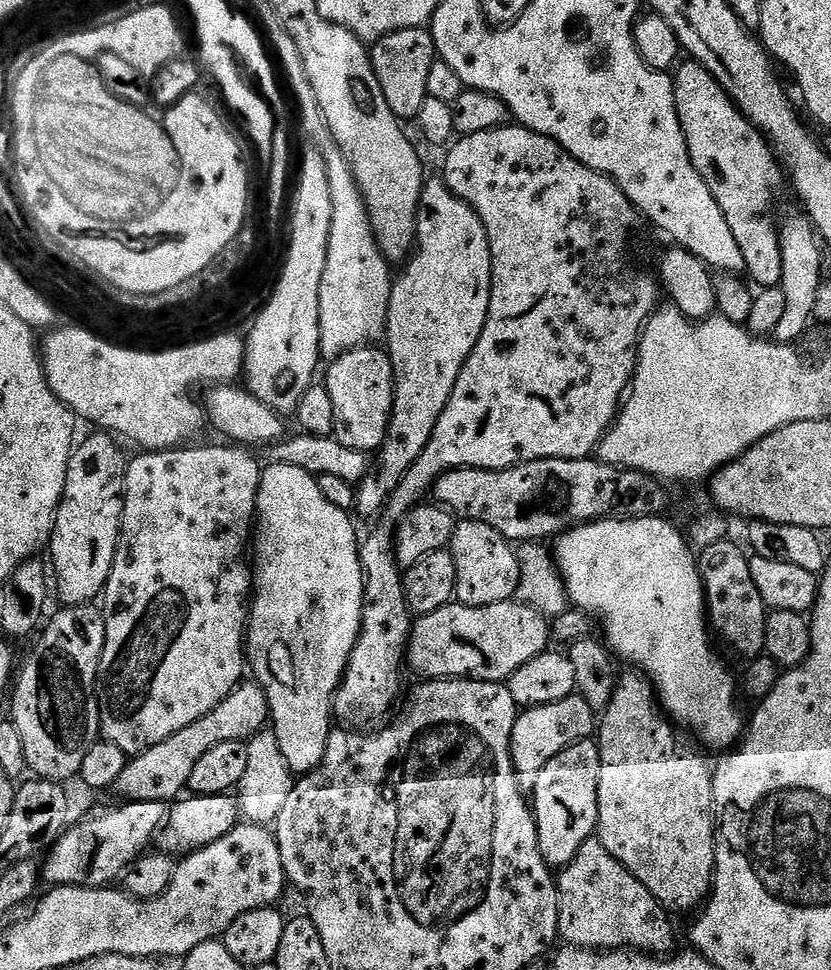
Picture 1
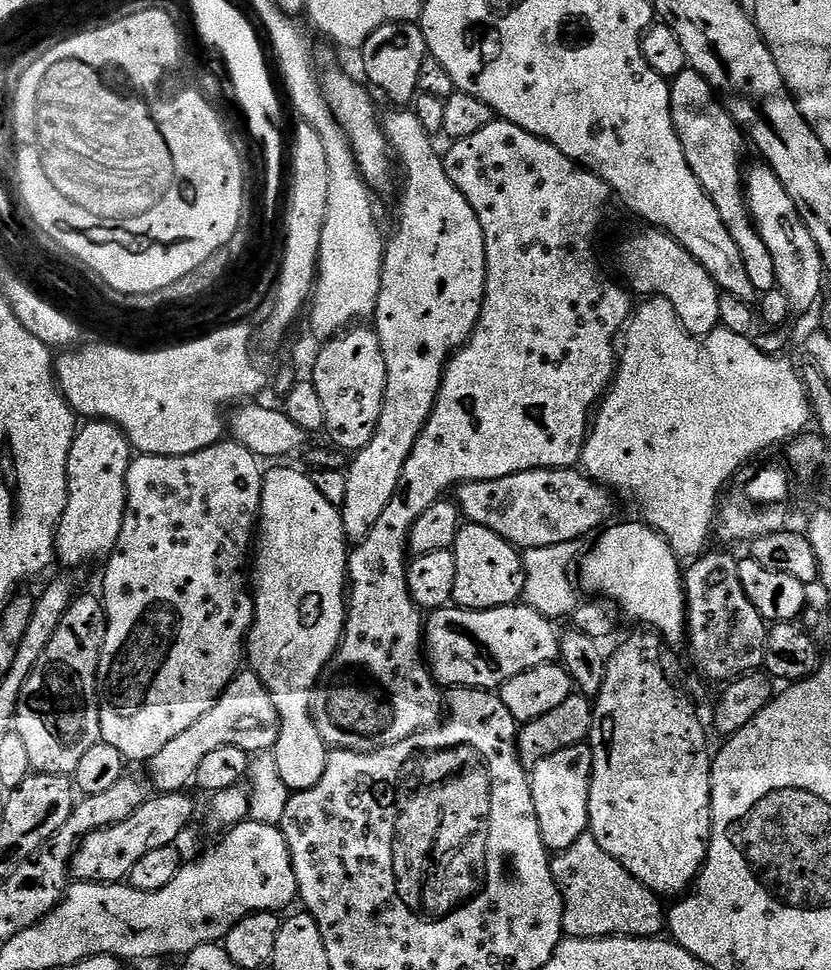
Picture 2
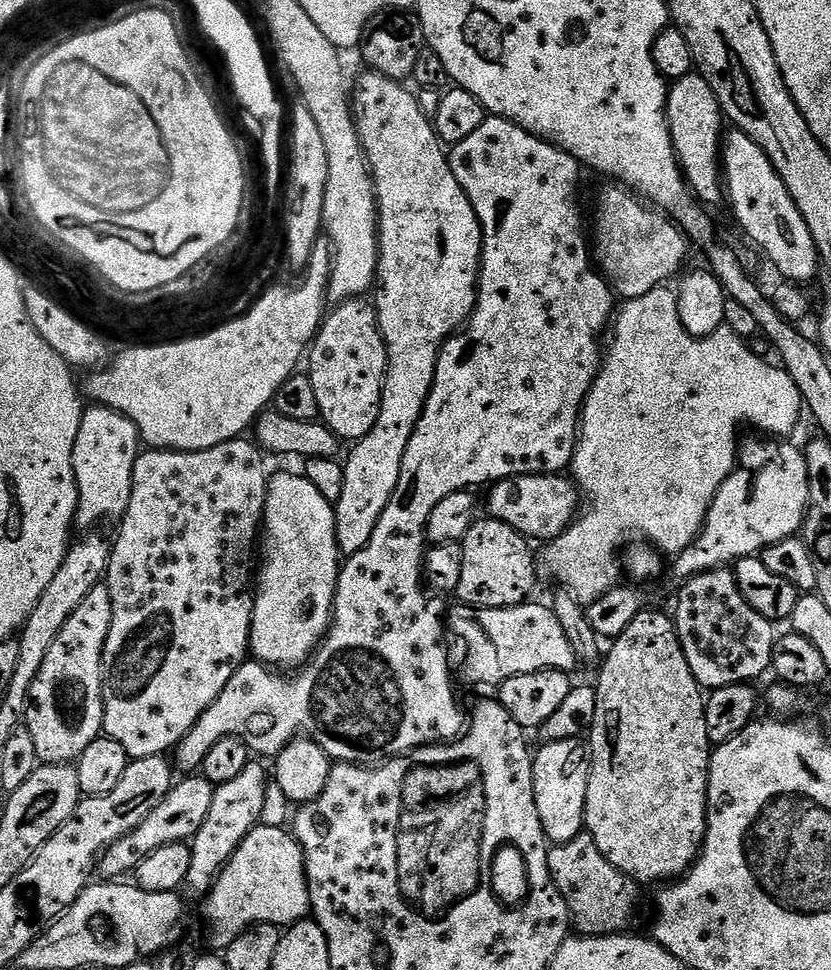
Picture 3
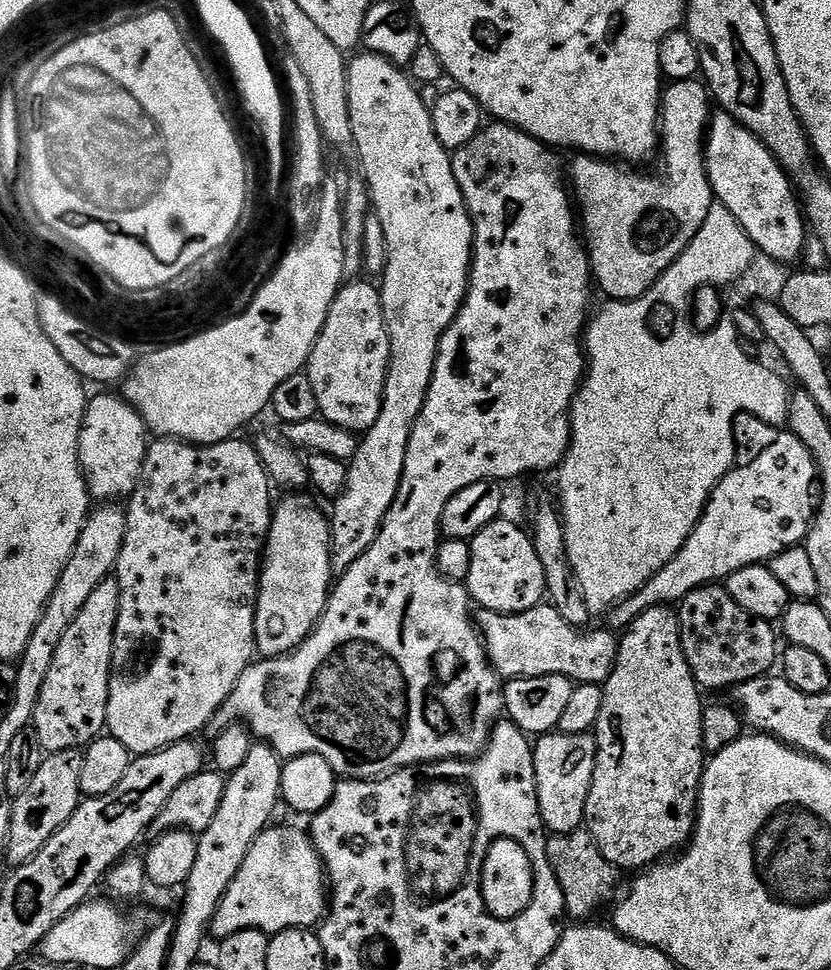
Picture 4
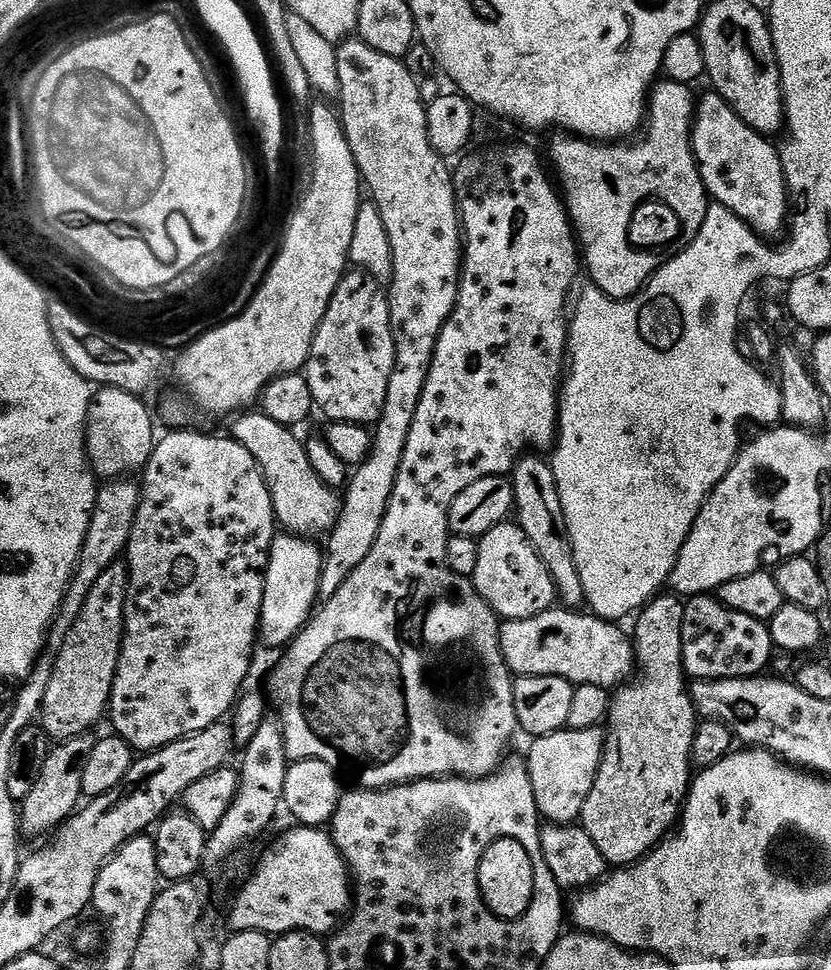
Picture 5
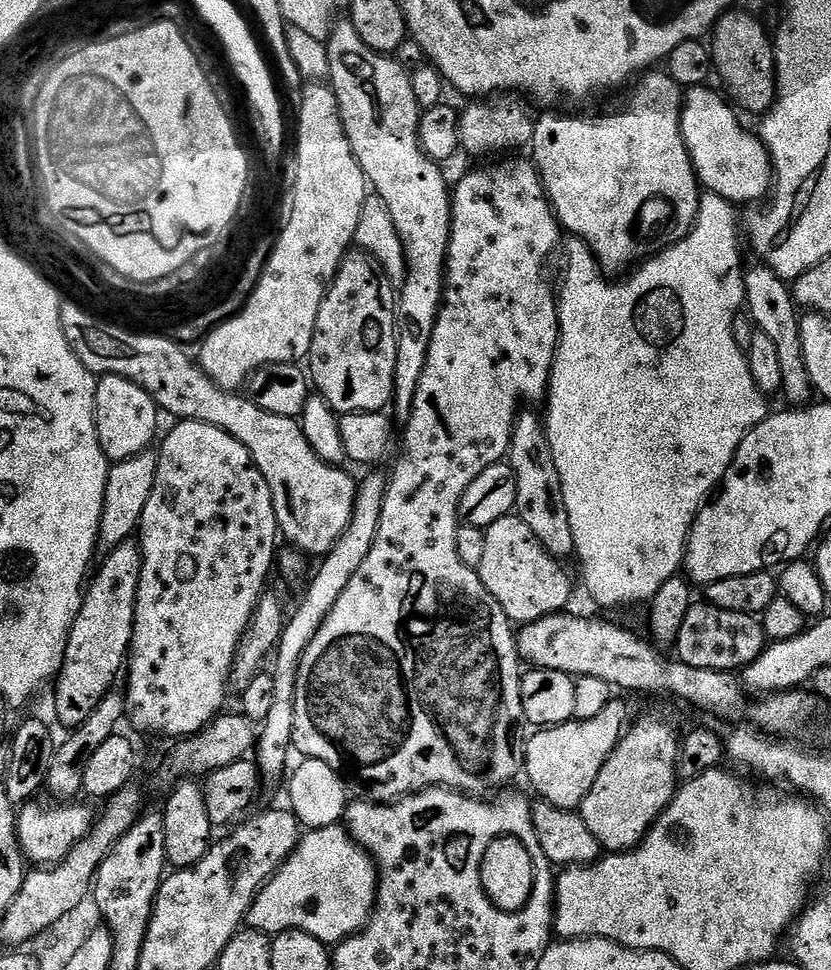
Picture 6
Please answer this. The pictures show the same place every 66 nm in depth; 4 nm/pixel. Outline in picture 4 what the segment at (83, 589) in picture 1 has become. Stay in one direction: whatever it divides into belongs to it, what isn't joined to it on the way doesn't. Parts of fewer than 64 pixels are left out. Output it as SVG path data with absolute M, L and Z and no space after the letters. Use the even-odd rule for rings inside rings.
M123 395L96 396L87 401L84 410L84 421L78 438L80 447L80 465L84 471L84 480L88 484L88 494L96 502L116 502L123 498L131 497L133 490L138 486L144 463L148 457L150 433L144 425L144 420L135 410L128 405Z

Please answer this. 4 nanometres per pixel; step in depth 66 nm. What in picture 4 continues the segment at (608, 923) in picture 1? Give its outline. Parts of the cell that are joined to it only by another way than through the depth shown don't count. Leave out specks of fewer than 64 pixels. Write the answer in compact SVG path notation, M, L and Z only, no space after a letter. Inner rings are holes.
M577 830L575 832L562 832L553 835L548 842L548 861L558 878L558 886L562 886L564 895L564 911L573 921L584 922L587 916L592 916L608 899L612 896L612 891L616 888L616 876L618 869L600 853L596 843L592 841L592 836L586 830Z

